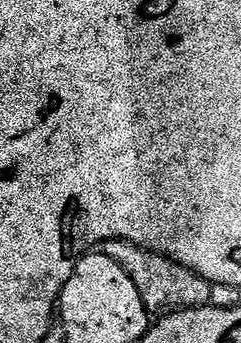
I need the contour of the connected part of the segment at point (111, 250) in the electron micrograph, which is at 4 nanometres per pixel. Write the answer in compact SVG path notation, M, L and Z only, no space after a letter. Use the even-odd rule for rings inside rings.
M109 240L100 246L100 250L132 278L136 290L140 293L141 301L144 302L147 312L151 314L170 309L207 307L213 301L211 300L214 292L213 285L166 256L136 247L135 244L125 243L123 240Z

